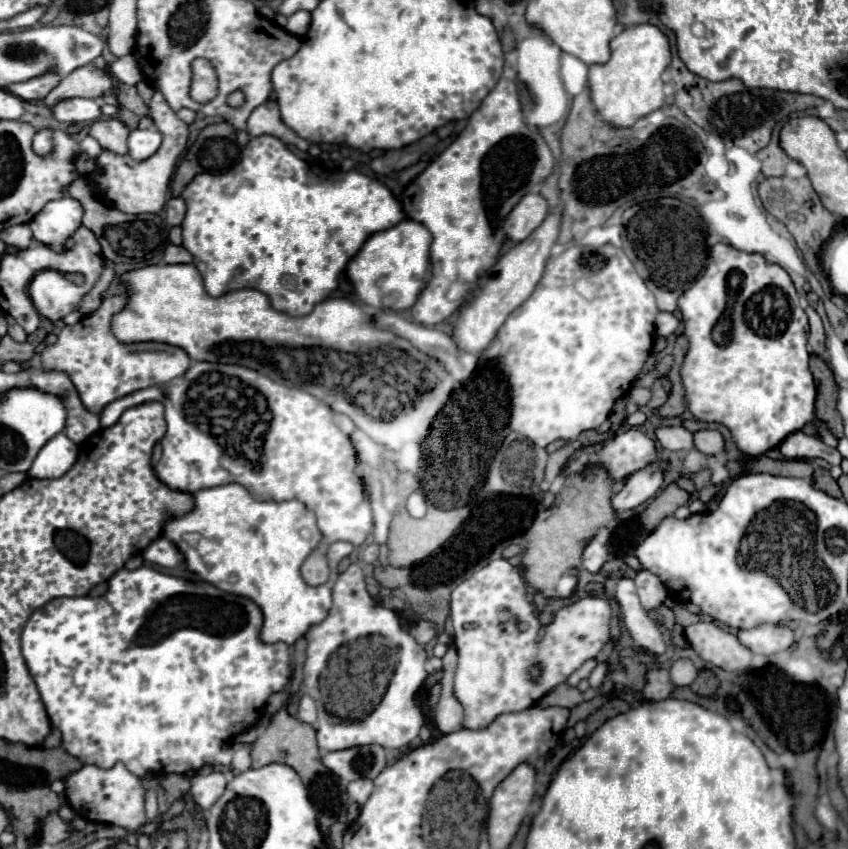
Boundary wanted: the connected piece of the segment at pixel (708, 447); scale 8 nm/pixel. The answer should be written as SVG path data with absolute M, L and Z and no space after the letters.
M700 430L694 434L694 444L700 452L716 456L724 450L724 438L718 430Z

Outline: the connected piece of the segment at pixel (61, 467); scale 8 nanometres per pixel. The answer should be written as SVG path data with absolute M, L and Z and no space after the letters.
M58 434L52 438L34 460L28 476L32 478L60 478L64 476L78 458L78 446L66 438L66 434Z

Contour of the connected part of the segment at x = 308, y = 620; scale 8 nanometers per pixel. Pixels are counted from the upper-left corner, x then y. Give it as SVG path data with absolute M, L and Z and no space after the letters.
M226 484L218 488L198 490L192 494L194 508L184 516L172 516L166 520L162 528L162 536L168 538L184 556L184 564L190 572L194 572L200 580L236 596L250 598L256 602L264 614L264 624L260 630L260 640L266 644L286 642L294 644L314 622L322 622L332 606L332 586L338 578L338 564L342 558L350 556L354 546L348 542L336 542L328 548L328 564L330 564L330 580L322 586L308 586L300 576L300 566L304 558L316 548L322 540L322 534L314 522L314 514L298 500L286 502L260 502L254 500L244 486Z

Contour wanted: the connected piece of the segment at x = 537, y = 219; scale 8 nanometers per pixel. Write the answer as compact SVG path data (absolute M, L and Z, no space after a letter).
M526 194L506 218L506 234L514 242L526 240L546 218L548 202L540 194Z

